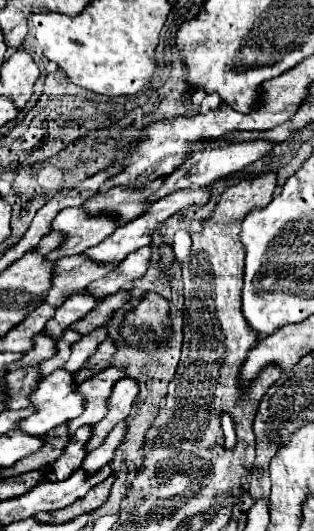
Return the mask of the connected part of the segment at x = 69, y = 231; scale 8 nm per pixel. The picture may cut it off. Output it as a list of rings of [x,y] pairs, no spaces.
[[[82,207],[62,209],[52,221],[52,229],[64,233],[64,241],[52,253],[48,253],[46,259],[54,261],[66,255],[80,255],[84,249],[94,247],[106,239],[116,227],[118,225],[114,223],[114,217],[110,215],[90,217]]]

